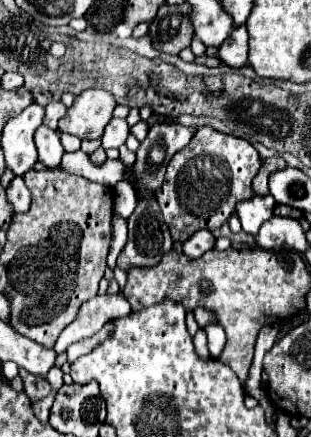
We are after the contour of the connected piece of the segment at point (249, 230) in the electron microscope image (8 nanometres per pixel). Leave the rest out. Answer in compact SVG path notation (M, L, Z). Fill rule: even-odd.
M252 196L250 200L244 200L236 206L236 214L242 222L242 230L246 234L256 236L262 222L270 220L274 216L274 198L272 196Z

